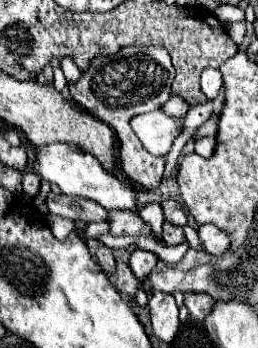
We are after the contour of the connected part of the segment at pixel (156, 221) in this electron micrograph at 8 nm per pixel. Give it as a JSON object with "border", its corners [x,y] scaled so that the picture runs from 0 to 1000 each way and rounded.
{"border":[[[566,583],[550,601],[543,601],[543,624],[558,635],[574,635],[589,647],[589,658],[605,664],[605,675],[620,675],[620,652],[636,641],[636,618],[628,618],[628,595],[620,583]]]}

